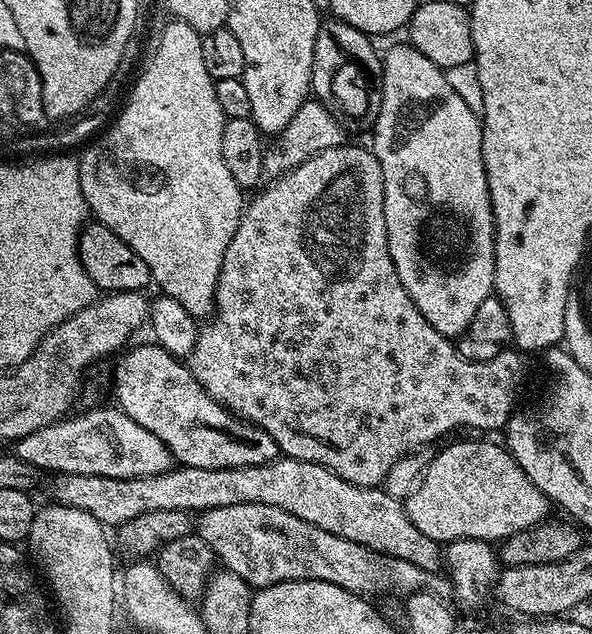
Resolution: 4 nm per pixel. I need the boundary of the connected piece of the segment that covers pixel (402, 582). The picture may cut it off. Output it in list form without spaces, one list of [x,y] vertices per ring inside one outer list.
[[[230,504],[226,508],[203,511],[199,518],[199,536],[206,540],[206,544],[210,544],[215,561],[223,569],[242,576],[242,580],[246,580],[246,584],[253,588],[283,582],[325,582],[338,584],[338,588],[346,588],[346,592],[354,592],[369,600],[375,599],[375,594],[393,594],[397,600],[403,600],[423,590],[429,590],[445,600],[453,597],[452,584],[443,573],[423,570],[418,568],[418,564],[398,560],[389,554],[379,554],[377,550],[354,544],[342,536],[334,536],[334,532],[326,532],[314,524],[306,524],[306,520],[298,520],[298,516],[290,516],[290,512],[282,512],[282,508],[274,508],[270,504]]]

